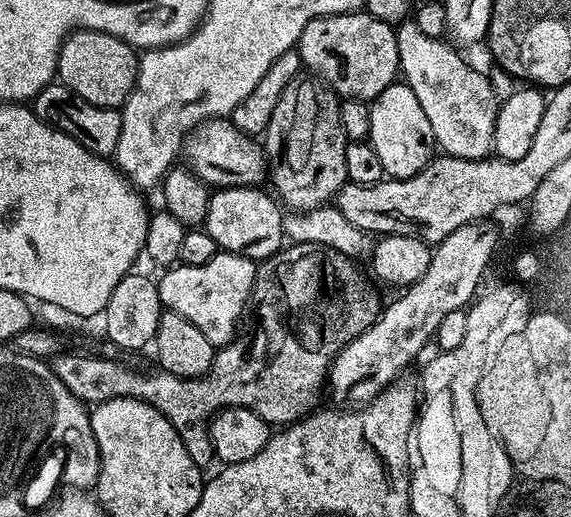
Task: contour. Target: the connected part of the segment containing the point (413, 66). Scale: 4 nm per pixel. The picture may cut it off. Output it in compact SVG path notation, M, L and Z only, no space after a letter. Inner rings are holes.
M412 19L403 20L396 29L396 47L398 48L398 68L401 80L416 95L424 115L428 115L428 124L432 127L434 144L447 157L481 161L491 152L494 139L494 124L498 114L499 98L494 98L494 89L482 73L477 73L460 54L457 48L451 47L445 40L424 35Z

